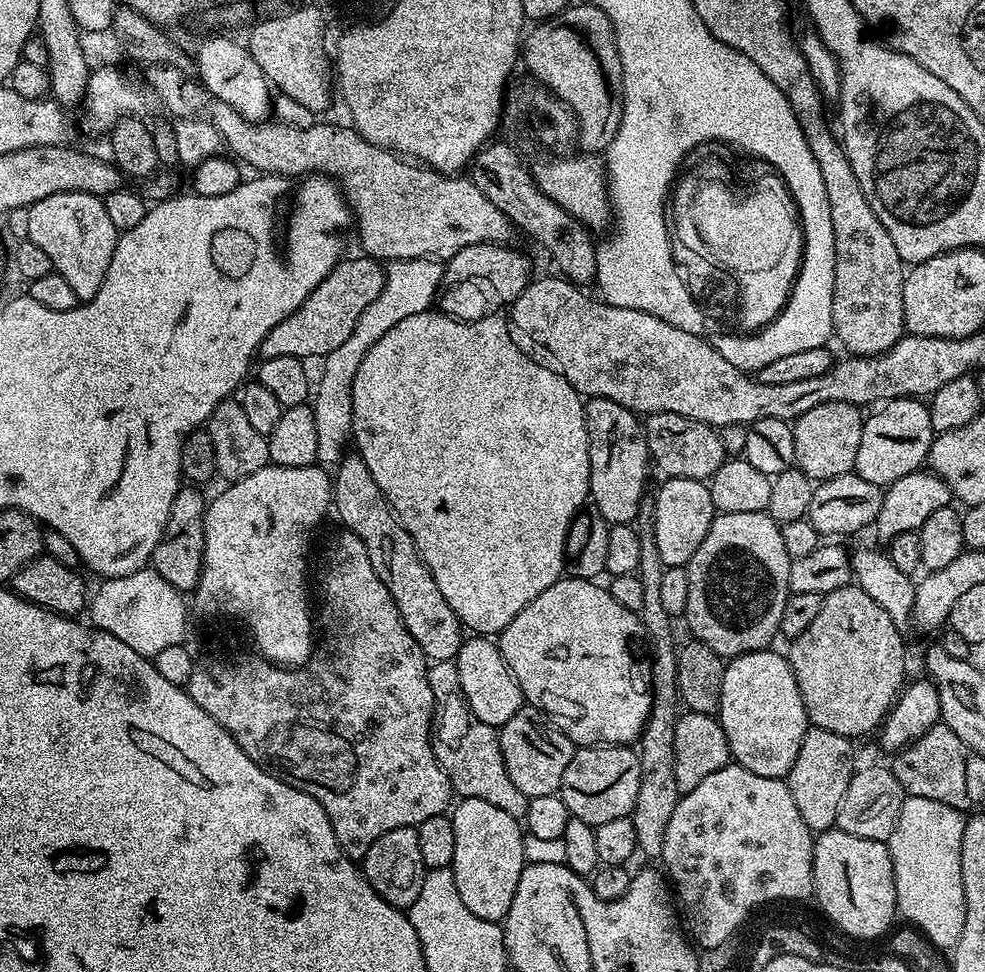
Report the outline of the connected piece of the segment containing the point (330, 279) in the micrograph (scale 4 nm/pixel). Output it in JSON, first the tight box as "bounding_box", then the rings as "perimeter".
{"bounding_box":[259,254,385,359],"perimeter":[[[359,254],[353,260],[341,259],[339,264],[330,270],[330,274],[313,290],[310,298],[298,306],[294,314],[290,314],[260,344],[259,355],[263,359],[286,358],[298,356],[309,358],[317,356],[323,358],[330,354],[330,350],[338,350],[350,334],[354,334],[354,326],[358,326],[358,318],[378,294],[382,294],[384,285],[385,265],[379,260],[373,260],[367,254]]]}

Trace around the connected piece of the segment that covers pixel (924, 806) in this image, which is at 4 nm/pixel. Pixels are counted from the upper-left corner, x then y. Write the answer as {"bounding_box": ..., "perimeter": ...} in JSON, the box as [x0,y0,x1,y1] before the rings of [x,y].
{"bounding_box":[886,795,965,950],"perimeter":[[[905,795],[898,822],[886,841],[896,875],[896,906],[901,917],[905,916],[909,925],[915,926],[928,937],[931,944],[941,950],[951,950],[962,934],[964,917],[964,895],[962,894],[962,834],[965,817],[956,808],[930,798]]]}

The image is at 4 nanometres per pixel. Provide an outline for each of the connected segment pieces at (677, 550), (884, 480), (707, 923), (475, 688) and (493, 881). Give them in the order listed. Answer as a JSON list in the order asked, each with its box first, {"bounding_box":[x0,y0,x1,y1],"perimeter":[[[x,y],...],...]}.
[{"bounding_box":[651,476,718,568],"perimeter":[[[670,476],[663,483],[656,492],[656,504],[651,505],[654,542],[658,542],[665,568],[682,568],[694,558],[694,550],[702,546],[702,538],[706,538],[706,530],[710,530],[718,513],[705,481]]]},{"bounding_box":[855,398,934,486],"perimeter":[[[920,398],[890,400],[873,412],[876,413],[864,421],[855,475],[866,478],[866,482],[887,486],[898,482],[898,478],[906,478],[906,474],[921,471],[934,439],[927,403]]]},{"bounding_box":[660,762,814,949],"perimeter":[[[729,762],[722,770],[714,770],[714,774],[707,776],[699,786],[694,786],[694,790],[681,795],[679,802],[674,806],[674,814],[670,814],[670,822],[666,826],[666,842],[660,851],[662,861],[664,860],[665,866],[663,865],[663,867],[666,869],[667,879],[674,889],[674,896],[678,901],[683,923],[686,925],[687,935],[701,949],[727,944],[732,938],[728,936],[735,934],[736,927],[747,918],[748,911],[755,904],[764,904],[767,900],[800,900],[803,896],[811,897],[814,892],[812,886],[813,843],[814,834],[808,829],[806,822],[802,822],[802,814],[798,814],[798,806],[794,806],[794,797],[790,794],[787,783],[783,779],[762,778],[762,774],[754,774],[735,762]]]},{"bounding_box":[454,634,525,729],"perimeter":[[[479,634],[468,639],[461,643],[454,661],[458,666],[458,682],[462,682],[462,694],[466,694],[466,702],[479,720],[486,722],[491,728],[499,729],[500,725],[514,718],[518,709],[525,707],[524,695],[510,666],[506,666],[502,658],[499,643]]]},{"bounding_box":[450,796,526,921],"perimeter":[[[466,796],[459,803],[450,812],[454,826],[454,858],[450,865],[454,886],[458,886],[458,895],[474,918],[503,921],[510,902],[514,902],[514,890],[518,890],[518,878],[522,878],[526,863],[521,821],[506,814],[506,810],[498,810],[498,806],[490,806],[490,802],[482,802],[482,798]]]}]

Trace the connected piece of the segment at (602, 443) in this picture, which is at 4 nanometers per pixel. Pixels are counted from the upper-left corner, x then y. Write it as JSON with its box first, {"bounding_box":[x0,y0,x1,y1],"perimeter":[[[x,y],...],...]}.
{"bounding_box":[584,396,650,526],"perimeter":[[[601,396],[591,397],[584,405],[584,417],[586,418],[586,426],[588,427],[588,453],[590,454],[590,478],[588,479],[588,490],[590,493],[590,500],[595,511],[602,514],[602,518],[609,526],[614,524],[632,524],[635,521],[637,514],[640,513],[642,501],[640,499],[644,496],[644,479],[648,476],[648,468],[650,472],[650,457],[648,455],[648,447],[642,435],[642,420],[637,413],[631,412],[626,406],[618,406],[618,402],[610,402]]]}

